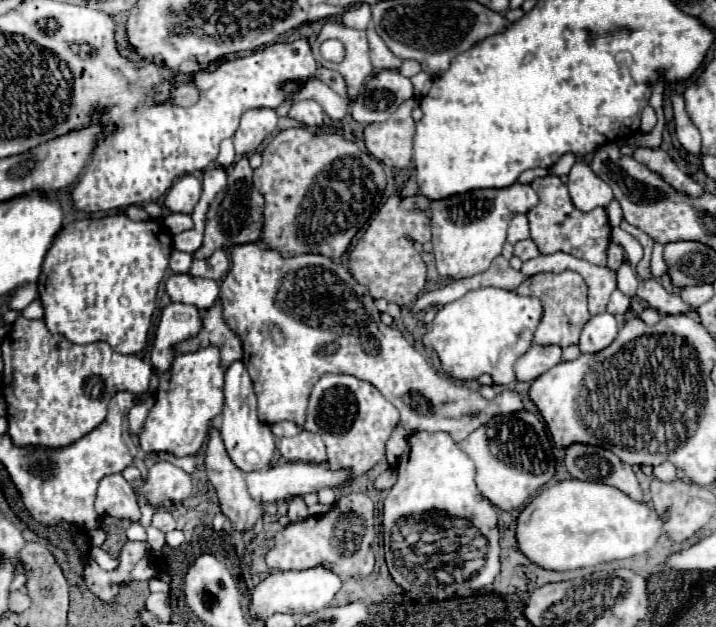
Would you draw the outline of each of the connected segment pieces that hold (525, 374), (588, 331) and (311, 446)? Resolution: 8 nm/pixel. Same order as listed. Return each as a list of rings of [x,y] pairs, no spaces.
[[[556,345],[548,347],[530,347],[516,363],[514,373],[516,381],[534,381],[554,365],[562,361],[562,349]]]
[[[610,313],[594,315],[584,325],[578,347],[582,353],[598,353],[616,339],[616,333],[618,333],[618,327],[616,327],[614,315],[610,315]]]
[[[302,431],[294,437],[280,439],[278,451],[288,461],[306,461],[306,463],[320,465],[328,459],[322,437],[318,433],[308,433],[308,431]]]

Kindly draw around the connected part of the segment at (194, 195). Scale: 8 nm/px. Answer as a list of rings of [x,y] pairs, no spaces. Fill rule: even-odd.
[[[194,175],[178,179],[164,199],[164,207],[172,213],[192,213],[202,193],[202,183]]]

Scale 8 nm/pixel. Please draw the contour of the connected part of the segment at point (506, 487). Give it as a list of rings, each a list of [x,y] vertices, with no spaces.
[[[528,411],[498,415],[458,443],[476,463],[476,487],[494,507],[512,511],[532,499],[554,477],[552,445],[544,425]]]

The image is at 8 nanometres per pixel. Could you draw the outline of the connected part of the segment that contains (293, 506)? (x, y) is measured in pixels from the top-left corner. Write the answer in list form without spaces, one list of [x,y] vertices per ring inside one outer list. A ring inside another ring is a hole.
[[[294,497],[290,499],[290,505],[288,505],[288,519],[290,523],[300,523],[300,521],[306,521],[310,515],[308,515],[308,507],[304,503],[302,497]]]

